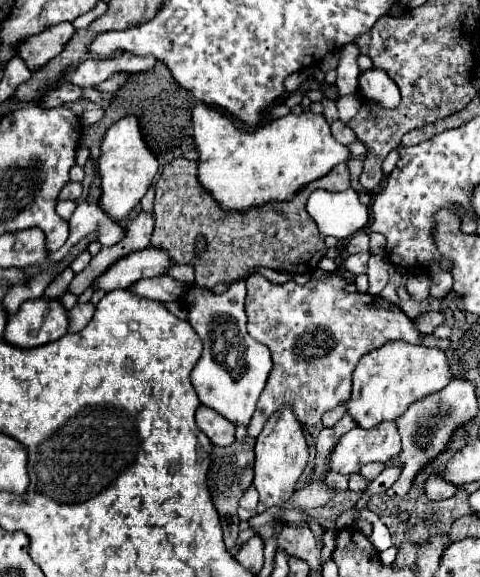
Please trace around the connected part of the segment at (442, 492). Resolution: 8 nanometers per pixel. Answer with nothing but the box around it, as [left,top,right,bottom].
[425,475,457,499]

